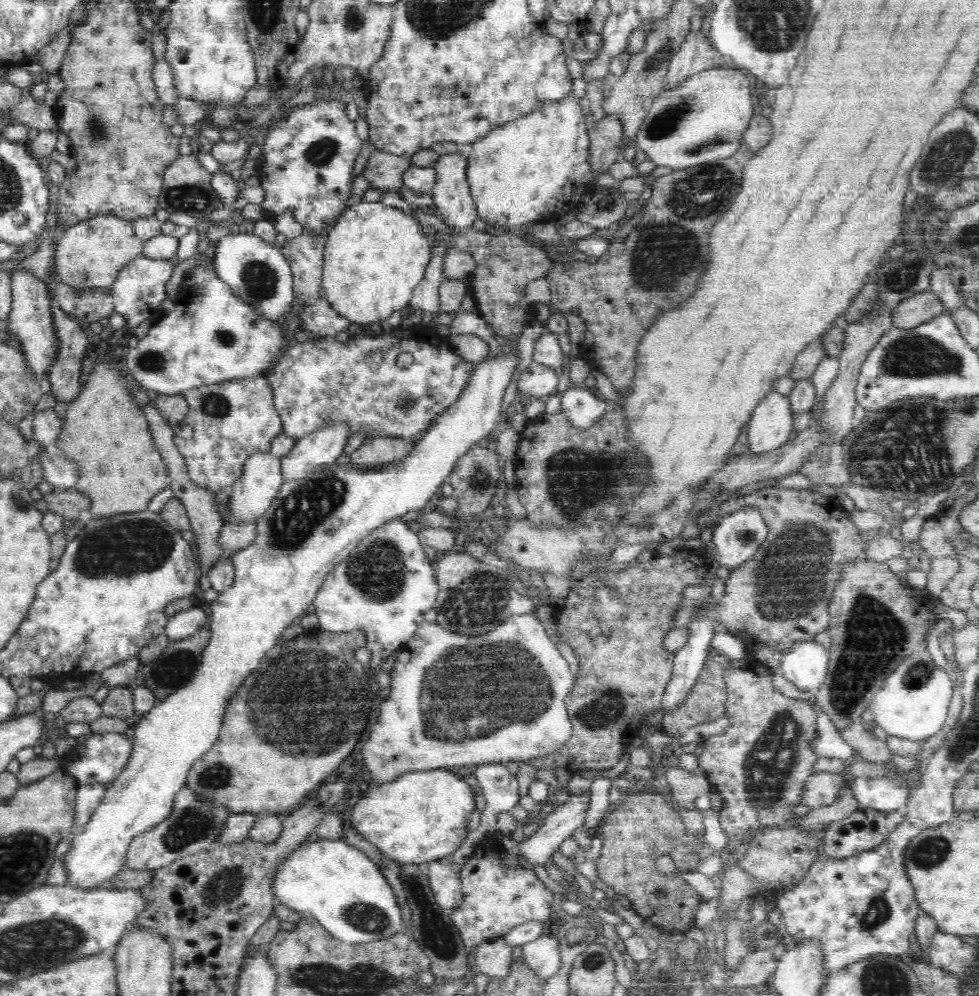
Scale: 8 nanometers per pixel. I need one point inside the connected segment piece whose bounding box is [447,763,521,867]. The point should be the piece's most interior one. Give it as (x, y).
(500, 787)

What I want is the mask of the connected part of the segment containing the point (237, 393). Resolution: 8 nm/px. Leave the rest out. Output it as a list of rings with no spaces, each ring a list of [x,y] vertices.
[[[258,373],[257,376],[241,377],[240,380],[224,380],[218,382],[218,384],[206,384],[206,386],[198,386],[198,388],[190,388],[183,393],[184,398],[188,401],[188,414],[174,426],[173,431],[173,441],[177,446],[178,452],[182,455],[182,459],[186,462],[186,469],[188,469],[188,477],[190,481],[196,485],[198,488],[208,489],[208,491],[214,492],[216,494],[221,489],[231,488],[238,479],[241,478],[244,470],[244,465],[247,460],[255,455],[257,452],[269,452],[271,440],[283,432],[283,423],[279,417],[279,412],[273,403],[273,390],[271,390],[270,380],[267,379],[266,375]]]

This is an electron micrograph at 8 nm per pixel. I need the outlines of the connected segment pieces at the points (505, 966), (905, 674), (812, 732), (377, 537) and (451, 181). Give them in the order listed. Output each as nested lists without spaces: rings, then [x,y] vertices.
[[[496,937],[481,942],[474,956],[477,971],[489,979],[502,980],[510,974],[514,947],[509,946],[503,937]]]
[[[928,651],[913,652],[897,664],[873,696],[869,709],[878,726],[888,735],[924,742],[942,730],[951,707],[954,683],[937,667]]]
[[[751,656],[738,659],[726,670],[724,682],[727,686],[727,700],[724,714],[730,718],[729,725],[721,734],[710,736],[704,741],[704,750],[699,755],[700,771],[708,779],[714,791],[720,793],[723,804],[719,812],[719,823],[726,834],[726,847],[715,854],[722,860],[722,870],[716,876],[706,876],[696,871],[682,872],[682,879],[688,880],[708,901],[719,895],[725,862],[729,856],[738,848],[742,850],[743,845],[762,830],[778,826],[786,826],[792,820],[794,813],[791,811],[793,804],[798,805],[804,790],[804,783],[808,777],[814,774],[813,766],[818,760],[815,753],[812,753],[810,744],[816,736],[816,720],[818,718],[817,707],[808,701],[794,700],[787,697],[783,690],[776,689],[772,683],[774,672],[762,662],[756,663]]]
[[[393,519],[377,530],[370,532],[349,556],[336,564],[332,572],[323,580],[314,600],[314,610],[319,620],[319,628],[328,632],[352,632],[361,630],[367,636],[367,649],[371,652],[368,664],[372,678],[376,679],[379,665],[392,652],[408,642],[424,622],[424,614],[435,609],[439,586],[435,577],[434,563],[422,550],[422,543],[418,542],[418,534],[408,530],[404,522]]]
[[[462,150],[440,155],[438,162],[434,164],[436,184],[431,195],[440,225],[470,228],[479,224],[476,205],[467,181],[466,165],[467,158]]]

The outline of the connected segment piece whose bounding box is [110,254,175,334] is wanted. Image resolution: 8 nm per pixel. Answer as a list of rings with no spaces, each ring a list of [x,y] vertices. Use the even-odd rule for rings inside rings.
[[[143,254],[128,264],[119,272],[110,293],[115,306],[115,311],[126,319],[125,329],[129,334],[136,330],[144,320],[152,319],[153,313],[160,307],[166,298],[166,282],[170,280],[175,265],[172,260],[152,260]]]

